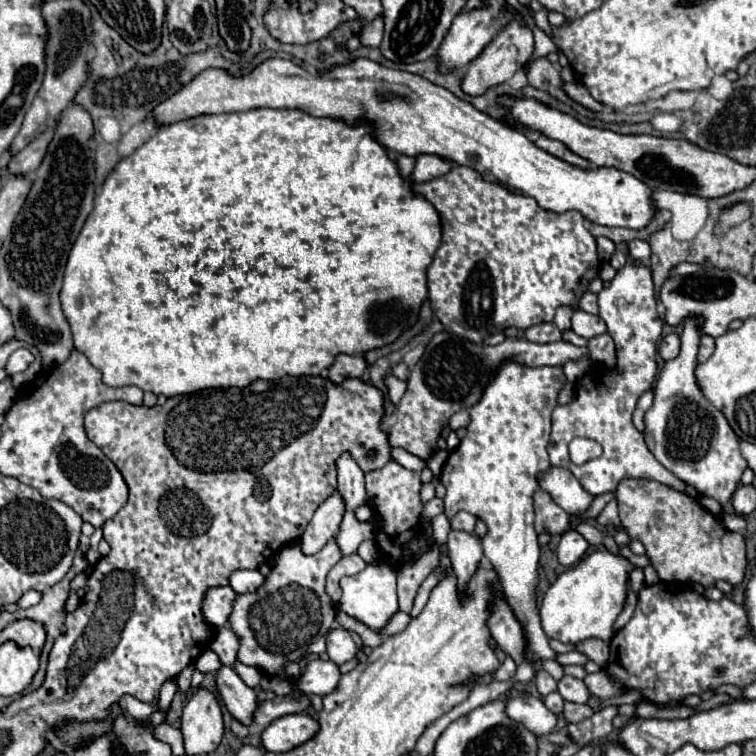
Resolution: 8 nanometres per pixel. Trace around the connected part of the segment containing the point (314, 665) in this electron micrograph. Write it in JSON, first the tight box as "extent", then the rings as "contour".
{"extent":[297,661,339,695],"contour":[[[309,661],[303,669],[303,673],[297,679],[297,687],[303,693],[315,693],[315,695],[329,695],[331,691],[335,691],[337,683],[339,683],[339,667],[333,661]]]}

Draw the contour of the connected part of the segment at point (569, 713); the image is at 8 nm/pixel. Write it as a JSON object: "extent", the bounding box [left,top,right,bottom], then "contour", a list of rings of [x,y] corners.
{"extent":[565,703,593,723],"contour":[[[565,703],[565,719],[569,723],[581,723],[583,719],[591,717],[593,715],[593,709],[589,705],[577,705],[577,703]]]}

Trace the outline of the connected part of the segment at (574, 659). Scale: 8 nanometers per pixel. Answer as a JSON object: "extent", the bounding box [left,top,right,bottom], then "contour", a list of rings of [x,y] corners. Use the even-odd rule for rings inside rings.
{"extent":[556,649,588,666],"contour":[[[576,649],[565,654],[557,654],[556,660],[562,666],[584,665],[588,661],[587,657]]]}

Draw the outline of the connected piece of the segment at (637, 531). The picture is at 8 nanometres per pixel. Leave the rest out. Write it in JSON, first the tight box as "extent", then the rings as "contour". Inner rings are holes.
{"extent":[615,479,747,587],"contour":[[[645,479],[621,481],[615,495],[625,533],[643,543],[661,581],[695,581],[703,587],[713,587],[719,579],[731,585],[743,581],[747,565],[743,535],[729,531],[721,517],[709,513],[693,497]]]}

